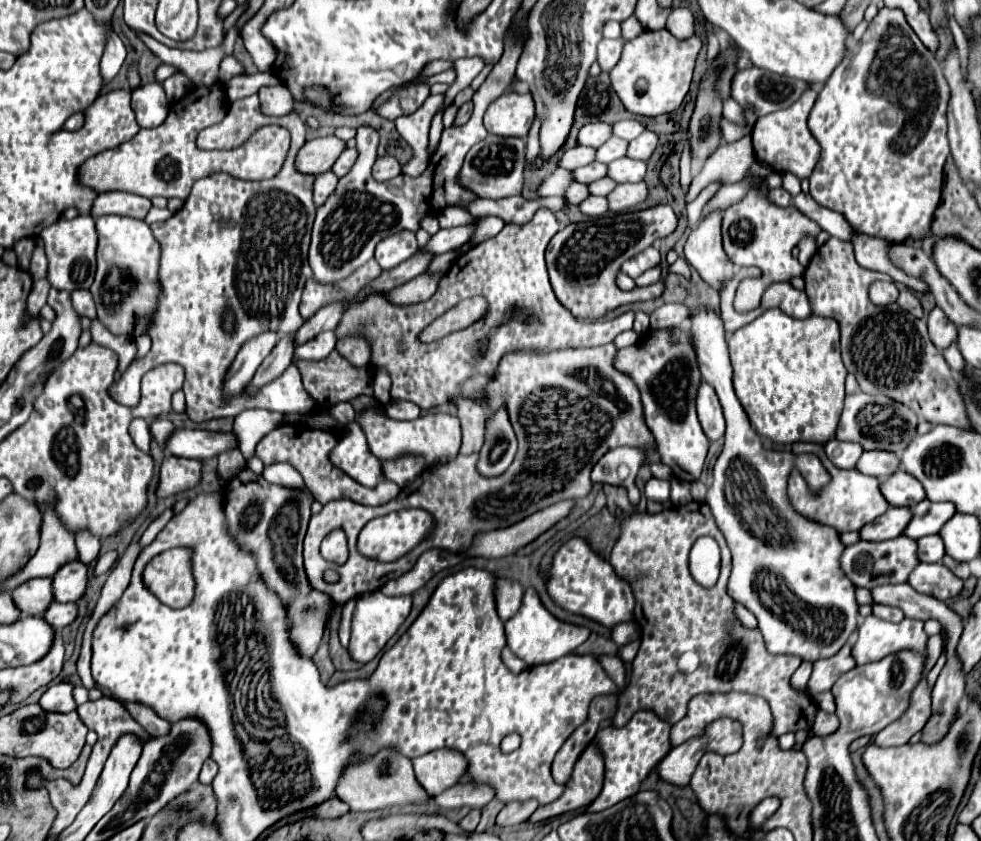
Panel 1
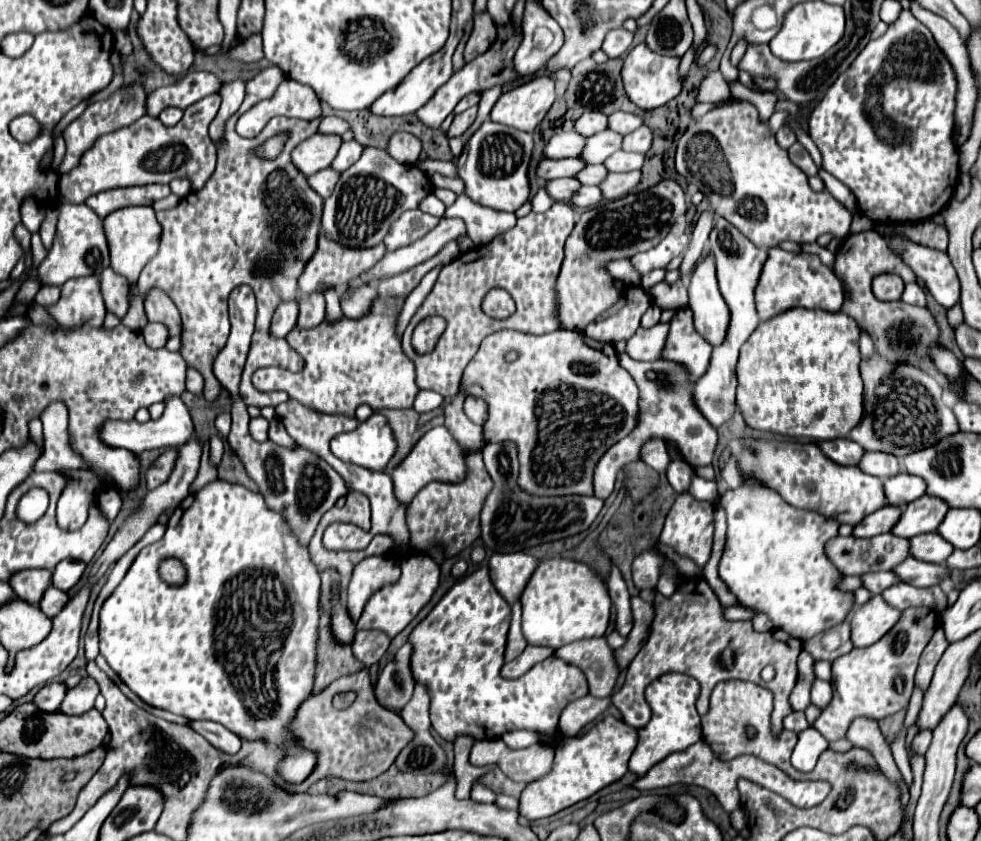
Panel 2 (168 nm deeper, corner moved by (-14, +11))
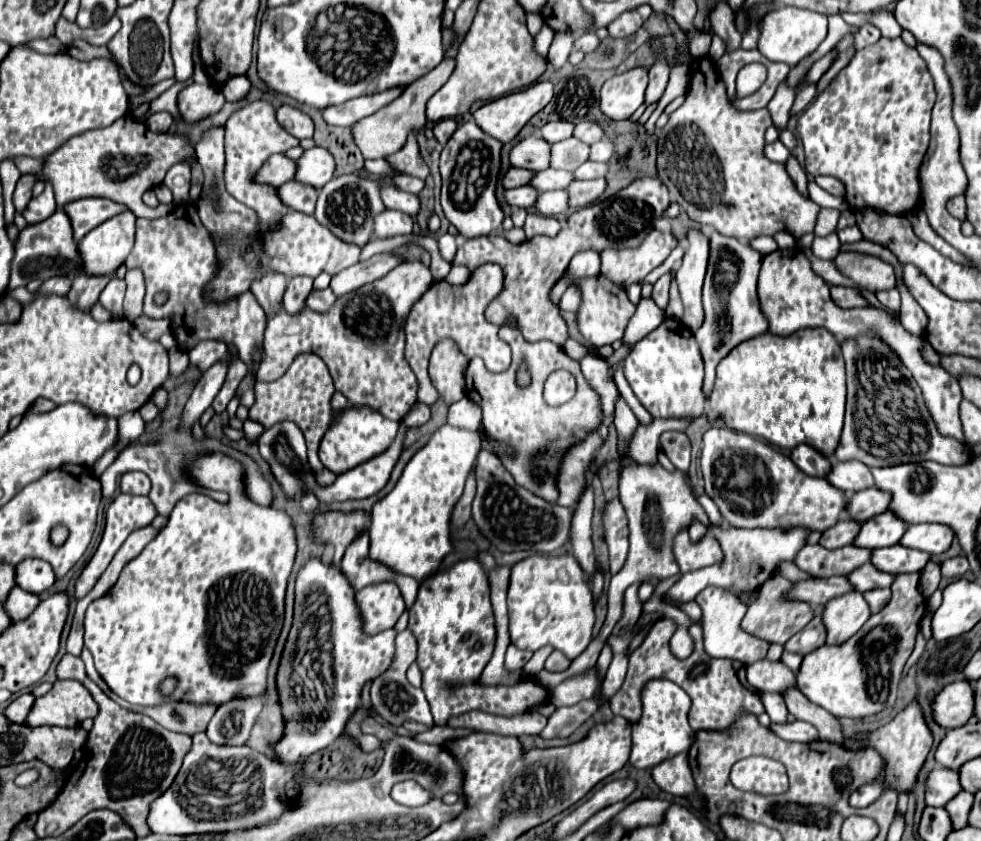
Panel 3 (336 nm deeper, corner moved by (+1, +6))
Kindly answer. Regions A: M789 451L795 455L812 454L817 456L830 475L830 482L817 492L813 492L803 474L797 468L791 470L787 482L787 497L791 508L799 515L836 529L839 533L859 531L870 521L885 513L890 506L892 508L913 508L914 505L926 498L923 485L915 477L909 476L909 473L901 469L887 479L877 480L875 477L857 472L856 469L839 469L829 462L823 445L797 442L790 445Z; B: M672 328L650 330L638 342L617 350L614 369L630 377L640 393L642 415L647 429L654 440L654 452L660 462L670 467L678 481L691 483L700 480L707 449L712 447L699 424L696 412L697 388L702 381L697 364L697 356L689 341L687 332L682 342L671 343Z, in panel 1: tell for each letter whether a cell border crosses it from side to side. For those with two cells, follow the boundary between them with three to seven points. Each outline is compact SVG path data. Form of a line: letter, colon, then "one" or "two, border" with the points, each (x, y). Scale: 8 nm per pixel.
A: two, border (880, 480), (879, 489), (881, 495), (889, 506)
B: one

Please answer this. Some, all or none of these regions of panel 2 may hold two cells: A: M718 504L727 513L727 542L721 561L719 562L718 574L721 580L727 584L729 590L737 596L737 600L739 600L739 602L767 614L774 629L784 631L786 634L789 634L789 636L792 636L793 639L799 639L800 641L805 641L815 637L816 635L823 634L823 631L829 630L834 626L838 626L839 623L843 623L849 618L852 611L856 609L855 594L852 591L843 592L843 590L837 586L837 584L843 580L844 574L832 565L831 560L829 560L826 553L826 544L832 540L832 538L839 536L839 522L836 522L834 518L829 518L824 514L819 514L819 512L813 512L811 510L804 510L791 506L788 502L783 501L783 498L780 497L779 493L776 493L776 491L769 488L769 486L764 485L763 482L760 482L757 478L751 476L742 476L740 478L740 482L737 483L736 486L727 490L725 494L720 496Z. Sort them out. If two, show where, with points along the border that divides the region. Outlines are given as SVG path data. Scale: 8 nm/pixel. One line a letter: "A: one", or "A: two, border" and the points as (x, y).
A: one

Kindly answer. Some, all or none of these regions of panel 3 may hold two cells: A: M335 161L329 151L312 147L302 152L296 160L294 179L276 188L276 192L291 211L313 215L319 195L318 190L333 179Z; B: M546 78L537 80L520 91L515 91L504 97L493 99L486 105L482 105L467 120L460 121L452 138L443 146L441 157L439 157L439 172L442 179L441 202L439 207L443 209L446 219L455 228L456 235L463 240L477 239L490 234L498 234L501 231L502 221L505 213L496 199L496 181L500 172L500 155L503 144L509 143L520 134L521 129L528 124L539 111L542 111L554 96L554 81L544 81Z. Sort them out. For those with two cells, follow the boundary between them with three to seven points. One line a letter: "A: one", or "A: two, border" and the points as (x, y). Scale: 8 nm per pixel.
A: two, border (292, 180), (312, 186), (317, 191)
B: two, border (469, 117), (487, 134), (499, 139), (503, 143)

